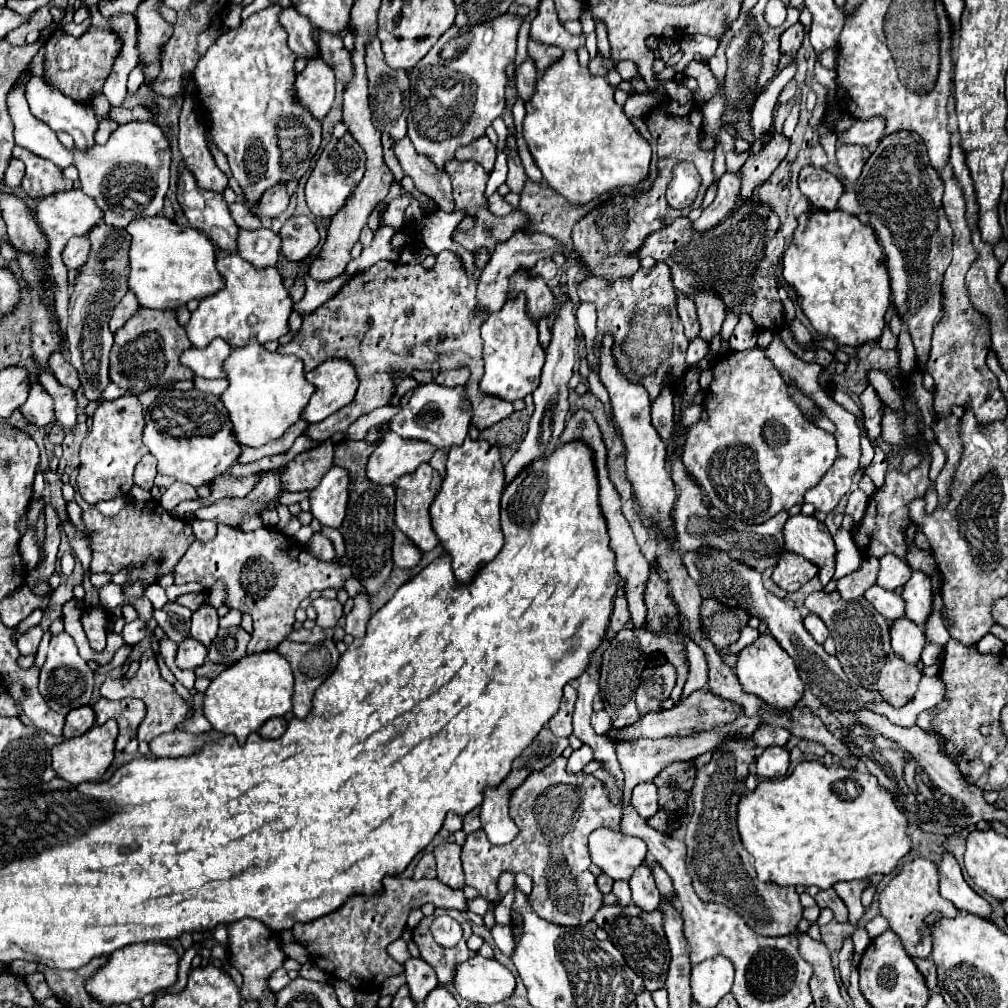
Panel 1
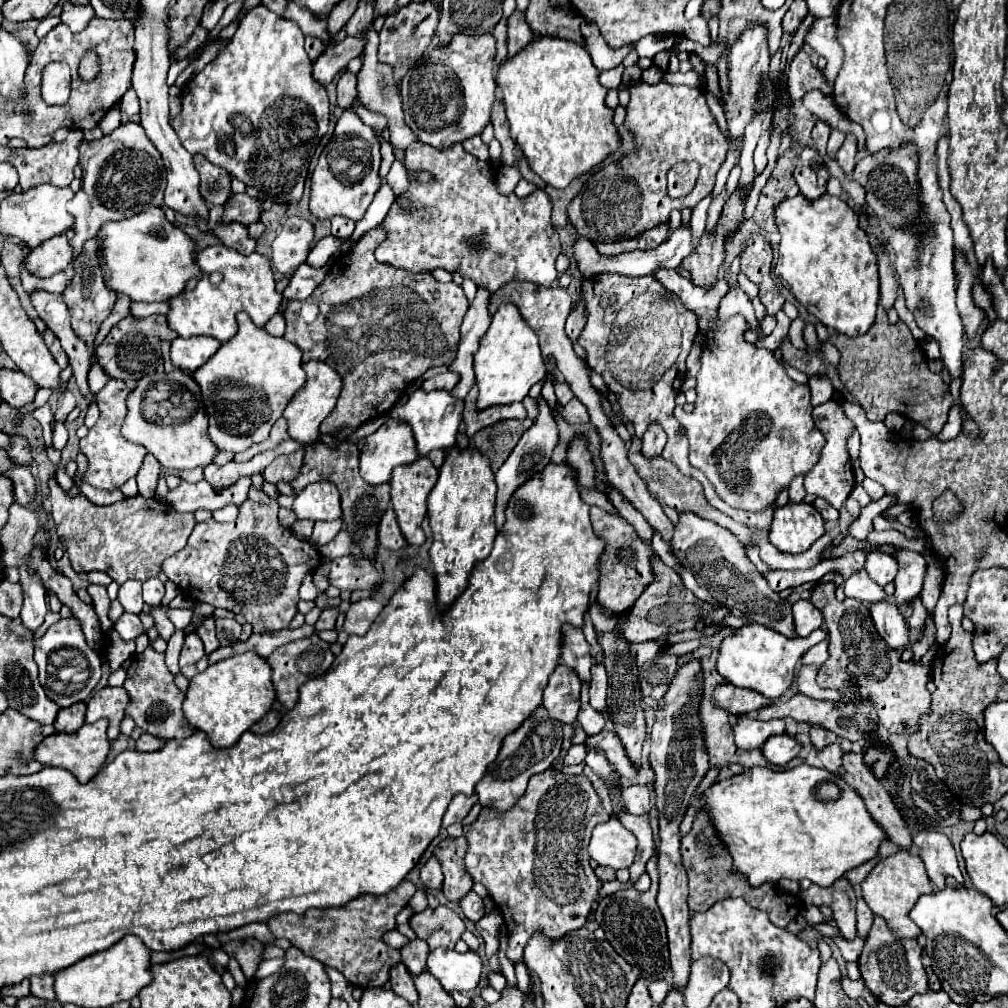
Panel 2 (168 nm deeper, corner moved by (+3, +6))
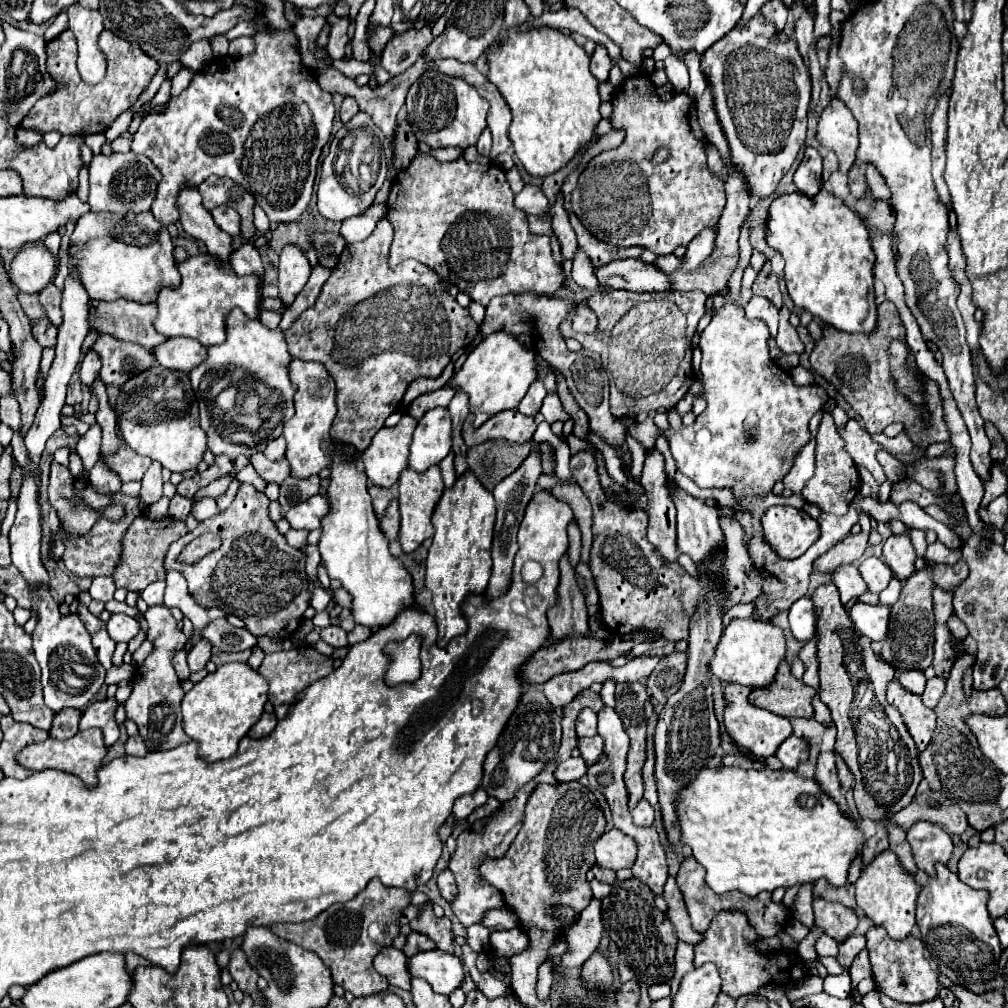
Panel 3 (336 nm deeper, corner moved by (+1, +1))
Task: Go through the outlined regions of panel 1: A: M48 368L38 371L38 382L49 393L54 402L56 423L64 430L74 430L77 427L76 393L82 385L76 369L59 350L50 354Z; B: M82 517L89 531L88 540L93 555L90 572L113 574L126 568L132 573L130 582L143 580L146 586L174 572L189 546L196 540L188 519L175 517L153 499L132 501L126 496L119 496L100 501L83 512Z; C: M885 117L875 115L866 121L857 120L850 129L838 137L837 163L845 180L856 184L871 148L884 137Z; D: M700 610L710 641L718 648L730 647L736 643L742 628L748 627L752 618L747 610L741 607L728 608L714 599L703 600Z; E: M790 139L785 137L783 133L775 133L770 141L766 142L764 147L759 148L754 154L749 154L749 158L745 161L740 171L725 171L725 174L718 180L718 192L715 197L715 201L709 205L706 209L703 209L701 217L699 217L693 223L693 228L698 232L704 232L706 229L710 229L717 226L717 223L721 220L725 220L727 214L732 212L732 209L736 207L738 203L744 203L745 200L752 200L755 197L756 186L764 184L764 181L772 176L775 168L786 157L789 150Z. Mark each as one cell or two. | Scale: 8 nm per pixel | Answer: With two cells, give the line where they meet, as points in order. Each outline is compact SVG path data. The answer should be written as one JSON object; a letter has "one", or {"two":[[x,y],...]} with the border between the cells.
{"A":{"two":[[48,367],[51,375],[60,384],[68,386],[74,392]]},"B":{"two":[[128,499],[113,515],[104,515],[96,506]]},"C":{"two":[[839,143],[851,141],[871,147]]},"D":"one","E":{"two":[[741,170],[741,183],[738,186],[737,192],[739,202]]}}

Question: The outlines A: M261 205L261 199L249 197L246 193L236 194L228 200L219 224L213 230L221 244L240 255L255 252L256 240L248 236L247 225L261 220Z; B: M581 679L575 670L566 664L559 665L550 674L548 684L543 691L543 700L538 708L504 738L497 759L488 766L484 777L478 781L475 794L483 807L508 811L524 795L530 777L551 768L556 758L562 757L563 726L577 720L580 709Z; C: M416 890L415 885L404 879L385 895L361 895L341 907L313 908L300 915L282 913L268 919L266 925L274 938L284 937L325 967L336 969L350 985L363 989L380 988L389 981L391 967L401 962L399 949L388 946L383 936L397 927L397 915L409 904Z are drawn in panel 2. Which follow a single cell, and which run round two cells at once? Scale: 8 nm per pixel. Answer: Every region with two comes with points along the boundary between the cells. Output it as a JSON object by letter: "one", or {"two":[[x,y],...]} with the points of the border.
{"A":{"two":[[219,224],[239,222],[246,226]]},"B":{"two":[[540,704],[552,718],[563,725]]},"C":"one"}

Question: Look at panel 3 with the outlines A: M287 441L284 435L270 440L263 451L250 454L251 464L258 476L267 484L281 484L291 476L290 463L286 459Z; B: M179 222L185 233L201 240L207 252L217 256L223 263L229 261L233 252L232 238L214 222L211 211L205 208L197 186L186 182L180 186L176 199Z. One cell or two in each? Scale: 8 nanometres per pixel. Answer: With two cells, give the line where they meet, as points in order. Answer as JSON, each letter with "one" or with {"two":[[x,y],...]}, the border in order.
{"A":{"two":[[261,452],[272,461],[285,457]]},"B":"one"}

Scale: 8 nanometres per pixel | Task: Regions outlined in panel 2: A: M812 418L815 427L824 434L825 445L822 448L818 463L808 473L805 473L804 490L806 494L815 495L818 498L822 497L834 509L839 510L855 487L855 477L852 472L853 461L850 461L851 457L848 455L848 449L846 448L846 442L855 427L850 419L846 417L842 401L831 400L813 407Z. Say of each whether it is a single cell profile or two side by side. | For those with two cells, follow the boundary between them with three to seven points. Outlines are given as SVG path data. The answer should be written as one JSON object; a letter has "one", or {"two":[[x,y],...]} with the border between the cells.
{"A":"one"}

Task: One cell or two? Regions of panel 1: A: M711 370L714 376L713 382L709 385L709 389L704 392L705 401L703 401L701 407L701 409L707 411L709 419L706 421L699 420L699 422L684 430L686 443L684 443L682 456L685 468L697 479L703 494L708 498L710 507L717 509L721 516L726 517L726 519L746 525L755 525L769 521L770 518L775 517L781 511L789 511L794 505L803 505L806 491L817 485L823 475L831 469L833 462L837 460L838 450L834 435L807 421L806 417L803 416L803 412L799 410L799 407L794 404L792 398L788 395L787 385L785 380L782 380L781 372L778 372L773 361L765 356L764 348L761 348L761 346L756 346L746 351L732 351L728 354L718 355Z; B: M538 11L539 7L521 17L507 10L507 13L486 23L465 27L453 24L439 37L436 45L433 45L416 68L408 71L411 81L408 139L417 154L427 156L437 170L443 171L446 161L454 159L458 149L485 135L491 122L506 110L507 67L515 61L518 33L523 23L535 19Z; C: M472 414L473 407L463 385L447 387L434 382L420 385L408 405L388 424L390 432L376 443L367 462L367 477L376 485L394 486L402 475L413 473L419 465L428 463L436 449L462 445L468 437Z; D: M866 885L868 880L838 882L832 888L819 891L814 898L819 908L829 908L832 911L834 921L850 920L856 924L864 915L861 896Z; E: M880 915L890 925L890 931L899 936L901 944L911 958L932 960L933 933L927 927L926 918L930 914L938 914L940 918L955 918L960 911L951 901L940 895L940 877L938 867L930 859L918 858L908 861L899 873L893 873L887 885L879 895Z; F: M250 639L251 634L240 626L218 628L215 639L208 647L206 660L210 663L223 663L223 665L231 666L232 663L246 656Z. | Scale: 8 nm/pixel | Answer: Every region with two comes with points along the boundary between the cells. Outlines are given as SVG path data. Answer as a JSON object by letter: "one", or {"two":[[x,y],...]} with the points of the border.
{"A":"one","B":"one","C":{"two":[[390,432],[396,432],[404,438],[424,440],[437,448]]},"D":{"two":[[833,888],[845,905],[849,919]]},"E":"one","F":"one"}

